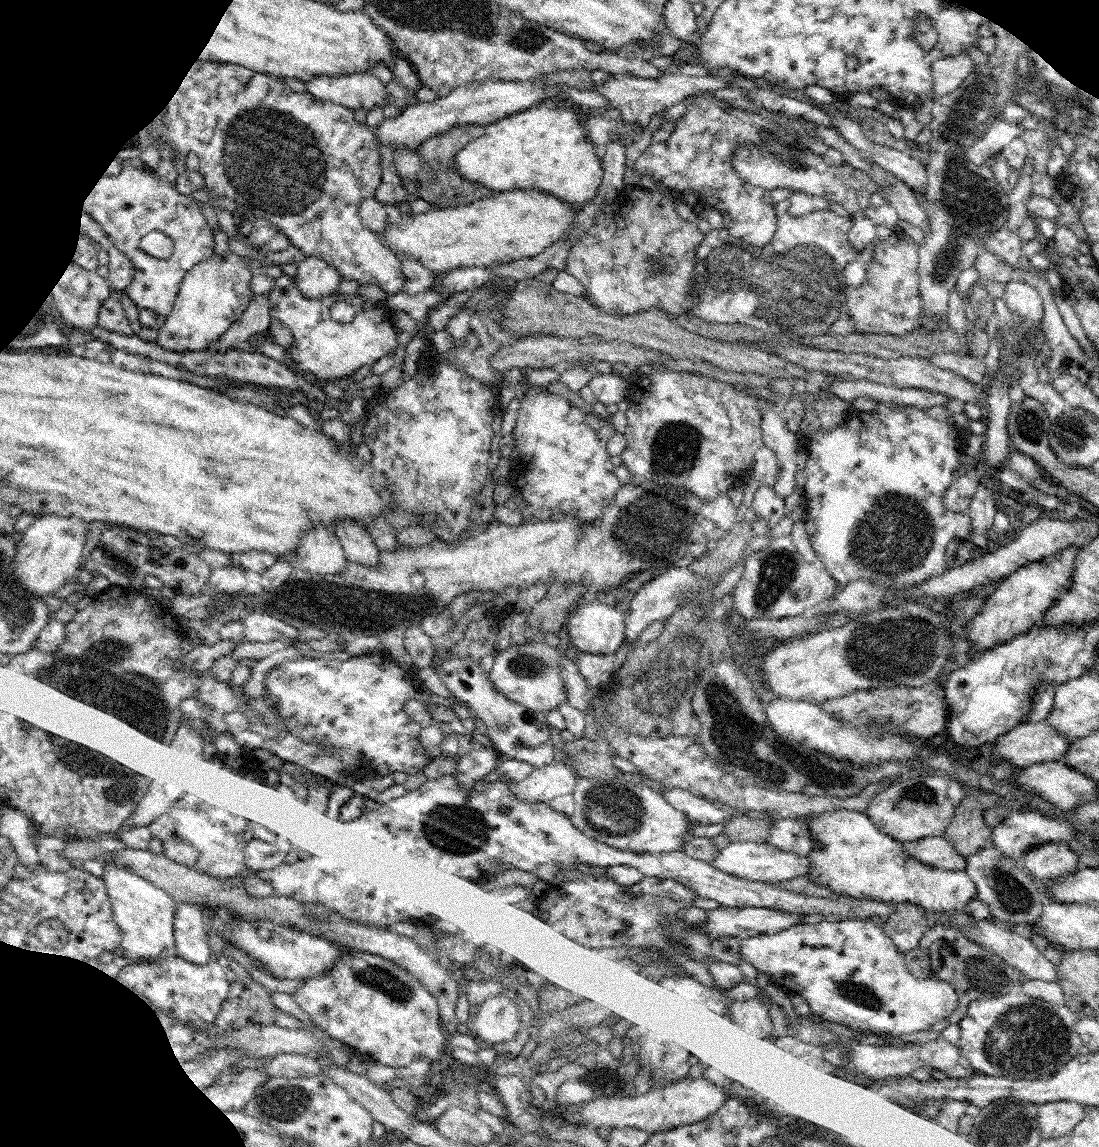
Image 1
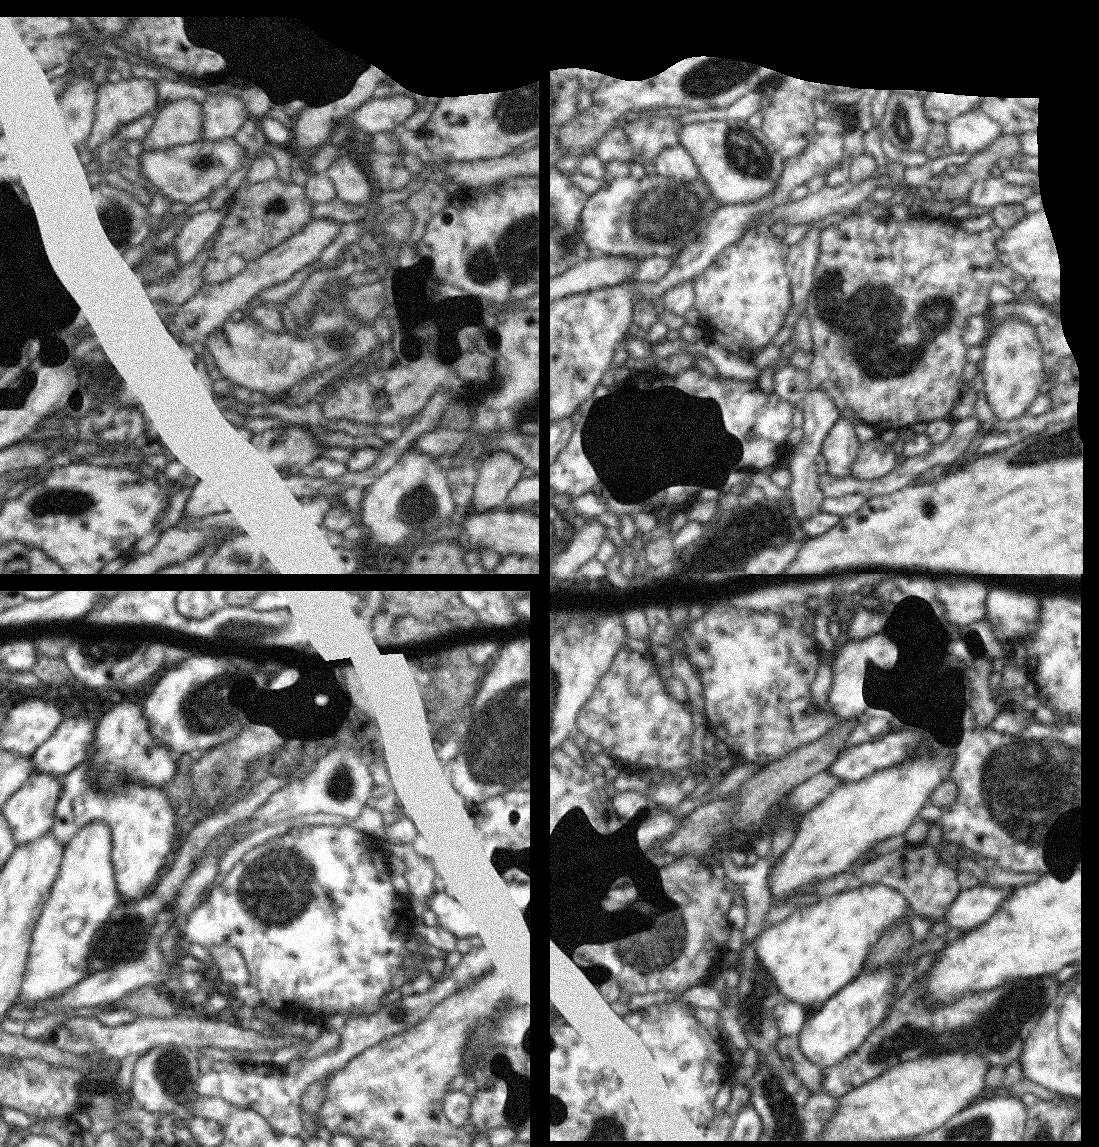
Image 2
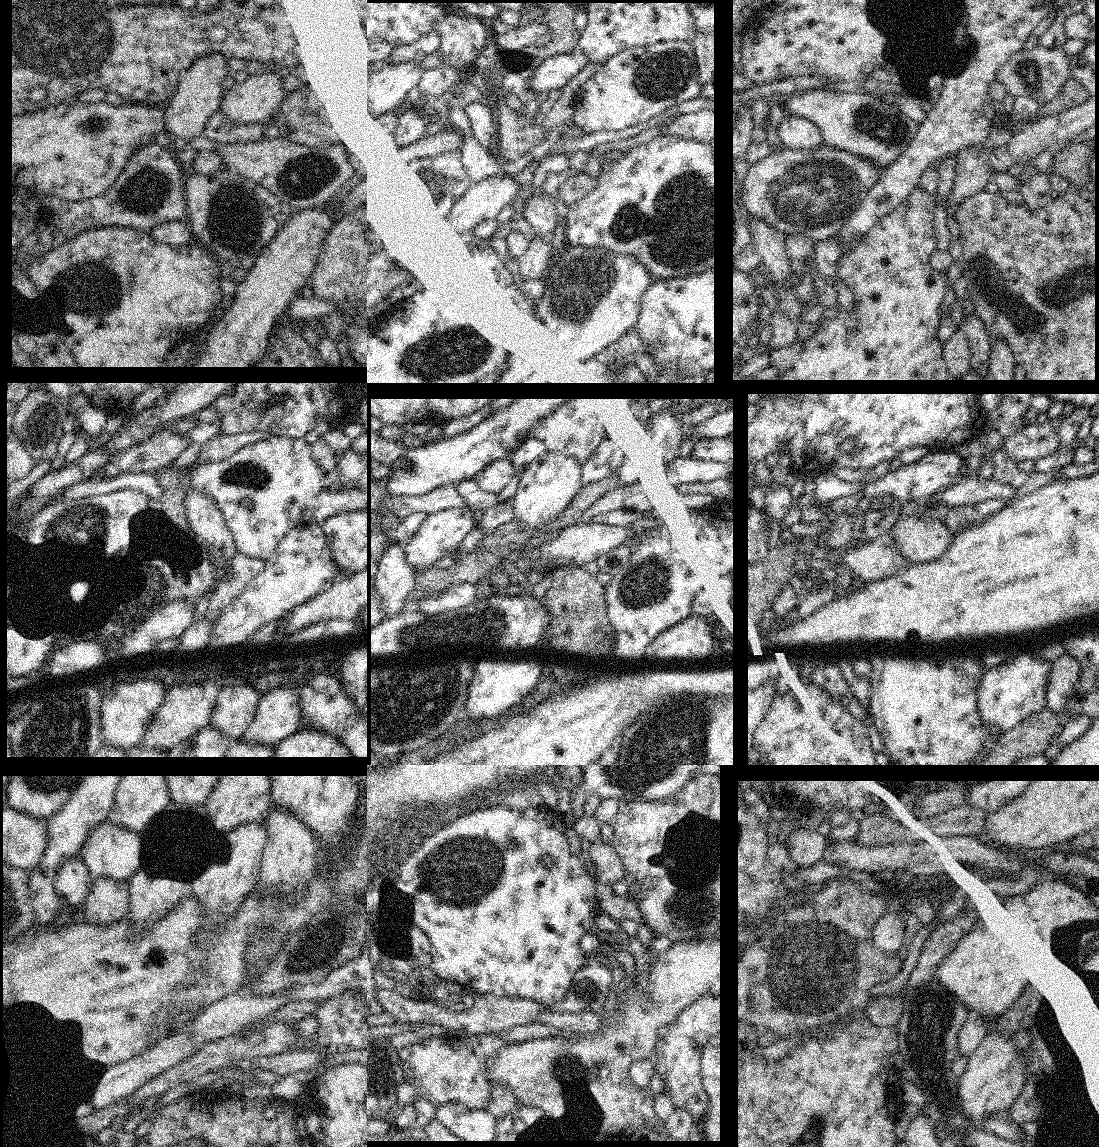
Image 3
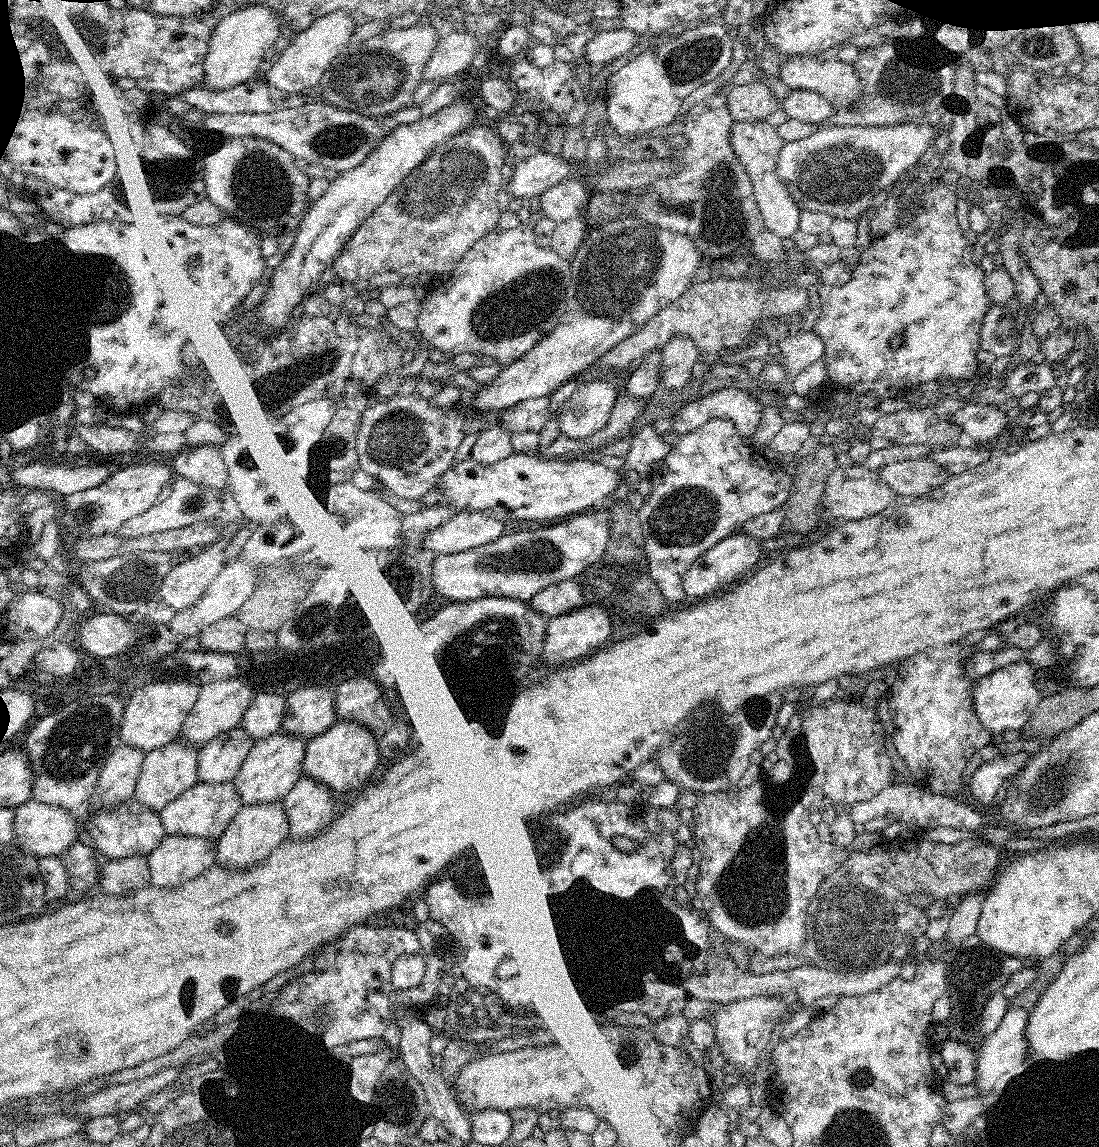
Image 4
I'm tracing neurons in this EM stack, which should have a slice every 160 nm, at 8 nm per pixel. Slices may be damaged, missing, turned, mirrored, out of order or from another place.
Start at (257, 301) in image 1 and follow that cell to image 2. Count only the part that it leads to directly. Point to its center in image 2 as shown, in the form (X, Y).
(985, 710)

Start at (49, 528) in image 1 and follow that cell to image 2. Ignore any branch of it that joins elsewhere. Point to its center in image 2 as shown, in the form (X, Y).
(1012, 360)

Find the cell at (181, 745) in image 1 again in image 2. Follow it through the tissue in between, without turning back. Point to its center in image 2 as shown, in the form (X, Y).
(803, 257)

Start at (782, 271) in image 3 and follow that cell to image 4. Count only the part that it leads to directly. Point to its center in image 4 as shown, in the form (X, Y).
(756, 142)

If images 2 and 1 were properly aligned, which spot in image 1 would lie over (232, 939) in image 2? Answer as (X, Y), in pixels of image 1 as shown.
(957, 499)

